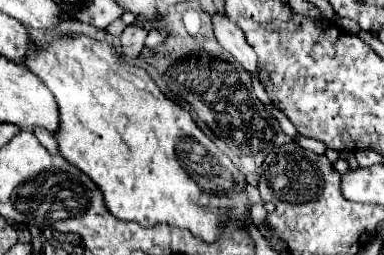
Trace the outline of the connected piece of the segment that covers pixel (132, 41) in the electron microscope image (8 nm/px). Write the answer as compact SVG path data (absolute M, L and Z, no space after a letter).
M129 25L121 33L121 51L123 53L141 53L143 51L143 41L147 37L147 29L139 25Z

